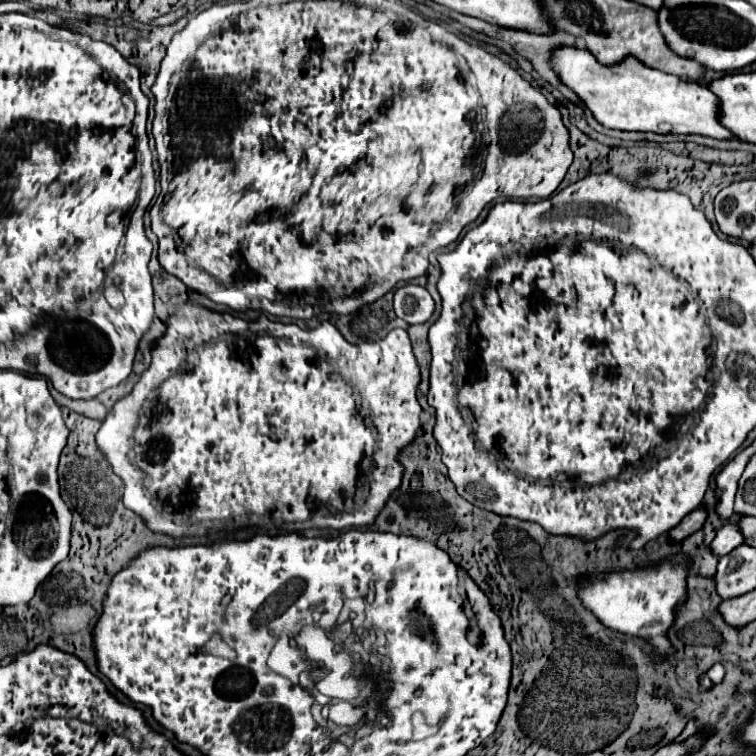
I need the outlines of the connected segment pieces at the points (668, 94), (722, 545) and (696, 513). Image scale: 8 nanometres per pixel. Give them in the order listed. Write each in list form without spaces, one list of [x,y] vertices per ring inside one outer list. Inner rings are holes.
[[[583,48],[555,50],[553,68],[561,76],[563,84],[581,96],[597,122],[605,128],[655,134],[701,134],[715,140],[735,138],[733,132],[719,122],[719,98],[707,86],[697,82],[645,68],[645,64],[633,58],[623,60],[621,64],[603,66],[589,50]]]
[[[733,514],[731,520],[727,520],[727,522],[723,524],[723,528],[717,532],[717,536],[713,538],[713,542],[709,544],[713,556],[721,558],[721,556],[729,554],[733,548],[737,548],[737,546],[743,542],[743,540],[741,540],[741,532],[737,532],[737,528],[733,528],[733,524],[737,524],[739,518],[741,518],[741,516]]]
[[[697,508],[697,510],[693,510],[689,516],[685,516],[683,520],[681,520],[681,524],[679,526],[675,526],[675,528],[671,528],[669,530],[669,542],[681,542],[683,538],[687,538],[687,536],[691,536],[693,532],[697,532],[697,530],[701,530],[701,526],[703,526],[703,522],[705,522],[705,510],[703,508]]]

